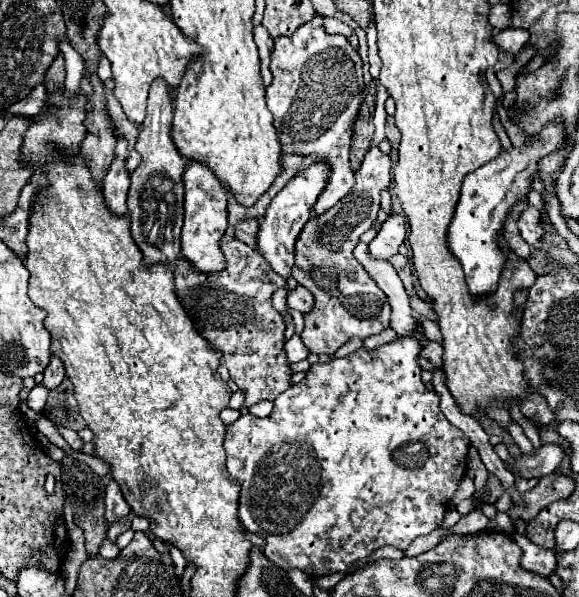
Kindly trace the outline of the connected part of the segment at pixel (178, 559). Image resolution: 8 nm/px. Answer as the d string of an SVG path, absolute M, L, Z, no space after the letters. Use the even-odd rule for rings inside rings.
M164 542L166 547L169 549L171 559L173 561L173 565L175 565L175 574L176 578L180 579L184 573L184 569L186 567L186 560L180 550L174 547L170 543Z

